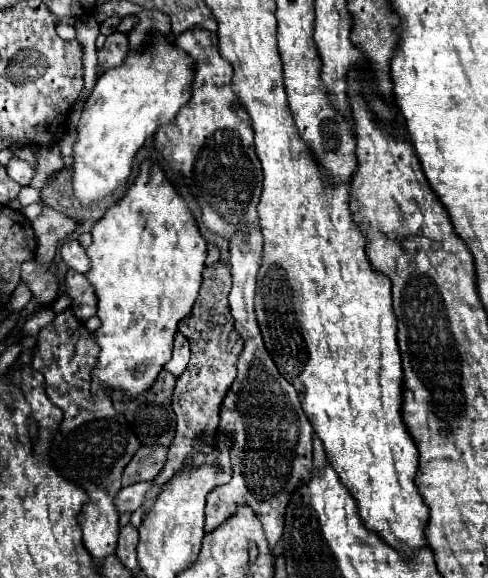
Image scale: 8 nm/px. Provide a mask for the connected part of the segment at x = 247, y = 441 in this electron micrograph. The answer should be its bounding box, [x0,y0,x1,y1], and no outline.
[205,228,313,550]

